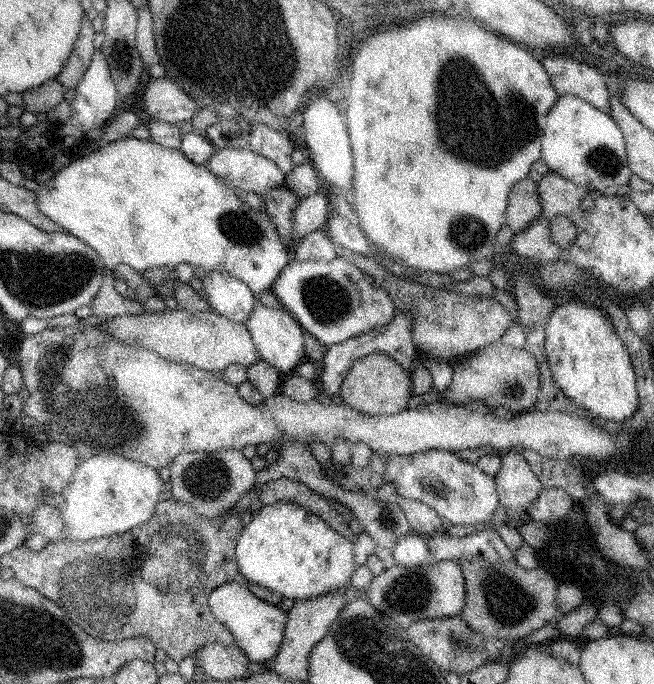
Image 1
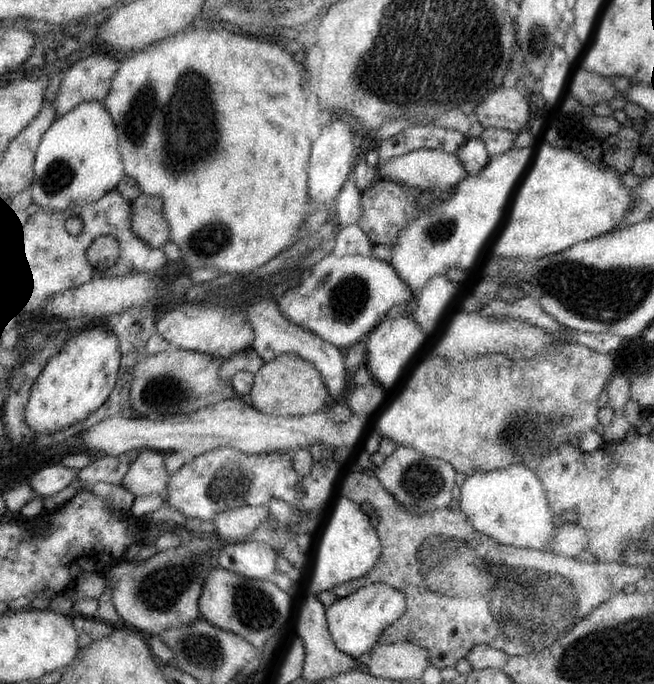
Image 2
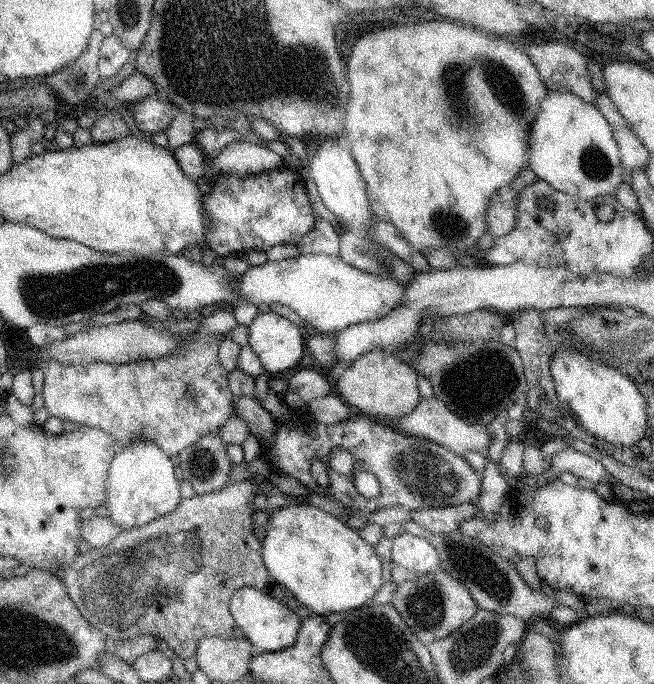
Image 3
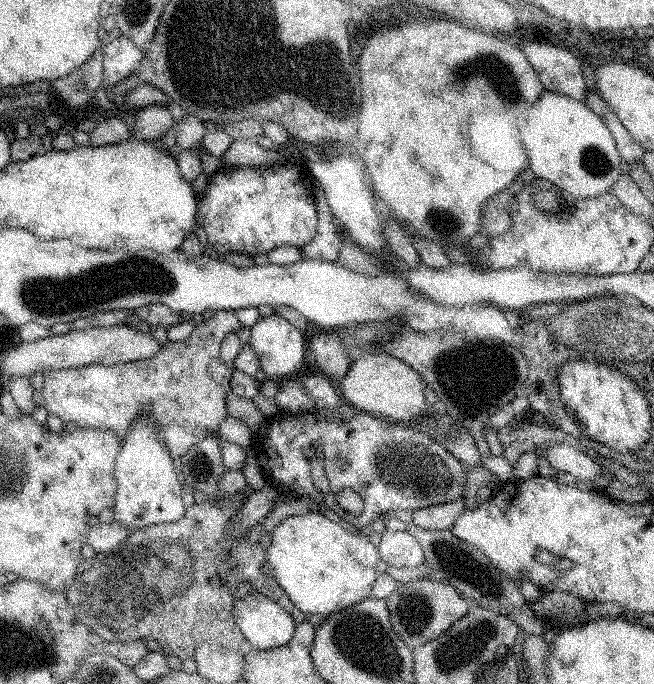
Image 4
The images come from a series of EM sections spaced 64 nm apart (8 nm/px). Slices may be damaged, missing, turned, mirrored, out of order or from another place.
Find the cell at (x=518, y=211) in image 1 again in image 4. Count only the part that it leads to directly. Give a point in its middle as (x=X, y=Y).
(x=495, y=211)

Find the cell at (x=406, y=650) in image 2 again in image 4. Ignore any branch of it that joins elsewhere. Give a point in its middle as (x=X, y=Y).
(x=222, y=666)

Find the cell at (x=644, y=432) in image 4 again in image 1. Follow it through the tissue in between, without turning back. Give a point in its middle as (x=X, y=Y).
(x=586, y=360)

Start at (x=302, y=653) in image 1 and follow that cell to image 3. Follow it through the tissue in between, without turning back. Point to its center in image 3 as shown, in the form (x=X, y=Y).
(x=297, y=668)

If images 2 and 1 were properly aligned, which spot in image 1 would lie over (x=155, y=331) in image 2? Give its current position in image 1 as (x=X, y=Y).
(x=514, y=321)

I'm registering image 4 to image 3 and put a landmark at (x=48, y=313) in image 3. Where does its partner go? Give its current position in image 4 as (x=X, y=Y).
(x=41, y=313)

